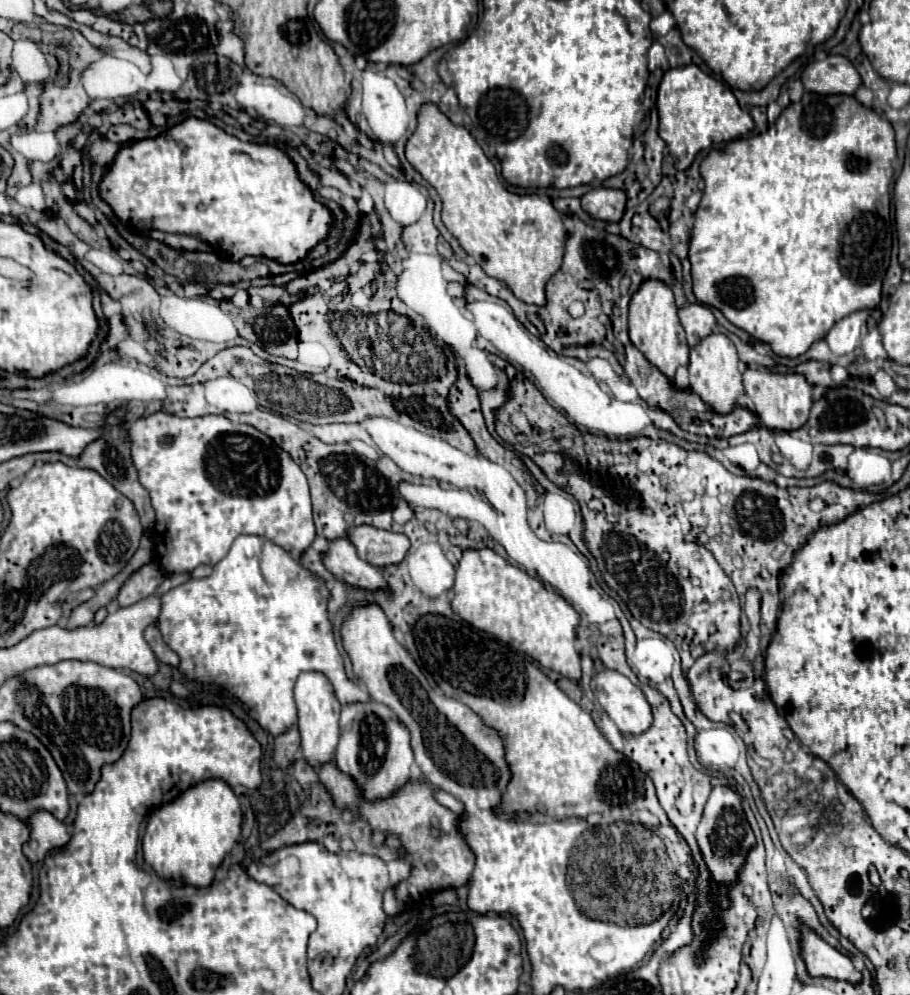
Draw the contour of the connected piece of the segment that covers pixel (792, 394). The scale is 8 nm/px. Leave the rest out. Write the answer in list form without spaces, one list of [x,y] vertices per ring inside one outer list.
[[[747,367],[742,373],[742,382],[745,397],[751,397],[751,404],[743,408],[757,415],[759,424],[762,423],[767,429],[775,431],[793,431],[807,423],[809,409],[813,405],[813,399],[811,399],[813,387],[805,381],[803,375],[797,375],[797,373],[779,375],[765,369]]]

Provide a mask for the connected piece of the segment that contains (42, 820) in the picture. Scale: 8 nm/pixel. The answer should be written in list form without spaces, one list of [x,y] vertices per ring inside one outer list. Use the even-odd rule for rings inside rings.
[[[37,809],[27,819],[27,825],[31,835],[29,835],[29,841],[23,845],[23,853],[31,863],[43,861],[49,849],[63,847],[69,841],[69,833],[65,825],[45,809]]]

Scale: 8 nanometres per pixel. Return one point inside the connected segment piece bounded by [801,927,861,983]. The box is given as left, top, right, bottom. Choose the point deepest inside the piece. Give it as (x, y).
(822, 960)

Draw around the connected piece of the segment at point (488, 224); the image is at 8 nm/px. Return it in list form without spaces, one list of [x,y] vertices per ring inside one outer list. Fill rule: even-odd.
[[[435,105],[421,107],[417,117],[417,129],[407,141],[405,155],[407,161],[413,165],[413,169],[439,193],[443,205],[441,219],[449,229],[449,233],[465,249],[465,253],[471,255],[489,277],[501,279],[517,299],[531,305],[545,305],[547,303],[545,285],[551,279],[551,275],[559,271],[567,239],[561,213],[555,211],[553,203],[539,195],[521,197],[505,191],[497,179],[493,163],[485,157],[485,153],[481,151],[477,141],[469,135],[469,131],[453,125],[449,117],[443,115]]]

